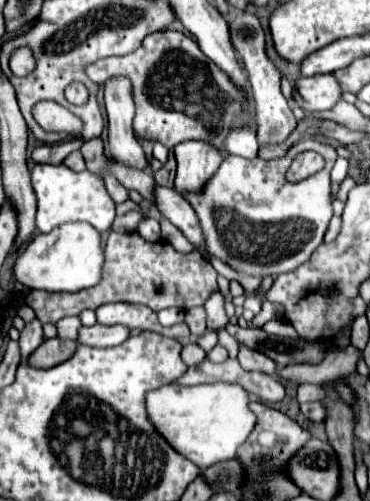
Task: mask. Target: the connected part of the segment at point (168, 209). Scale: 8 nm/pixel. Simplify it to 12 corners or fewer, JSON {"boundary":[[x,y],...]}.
{"boundary":[[155,184],[157,210],[187,236],[205,248],[195,210],[173,188]]}

